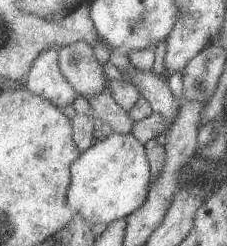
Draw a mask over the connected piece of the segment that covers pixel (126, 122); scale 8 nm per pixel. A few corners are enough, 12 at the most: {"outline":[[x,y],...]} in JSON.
{"outline":[[107,88],[89,99],[100,123],[131,134],[134,119]]}

